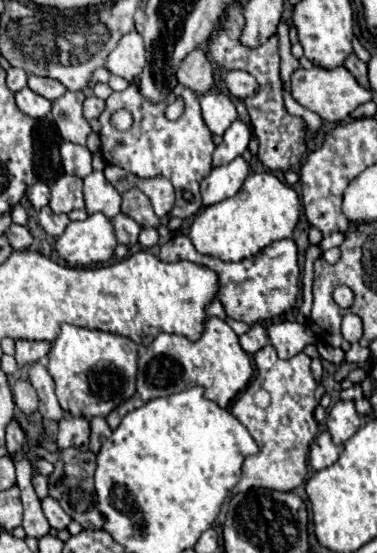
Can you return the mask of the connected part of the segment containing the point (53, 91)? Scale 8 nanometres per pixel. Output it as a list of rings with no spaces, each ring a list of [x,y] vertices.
[[[36,75],[28,77],[28,87],[34,93],[46,97],[48,101],[54,101],[54,99],[58,99],[58,97],[62,97],[66,93],[66,87],[60,81],[48,79],[48,77],[36,77]]]

